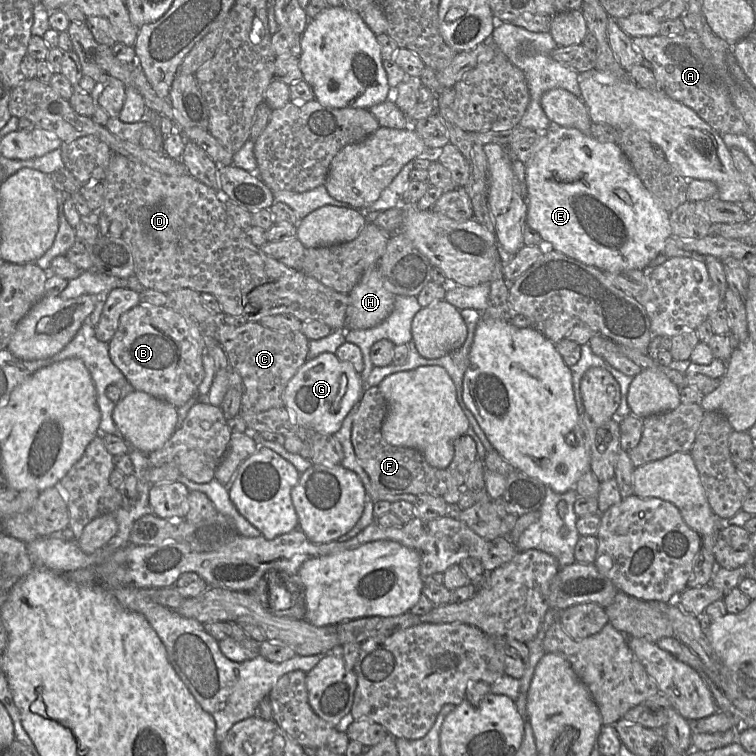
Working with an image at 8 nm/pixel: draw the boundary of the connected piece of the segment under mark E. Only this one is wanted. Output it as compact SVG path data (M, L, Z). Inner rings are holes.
M559 125L551 126L546 132L543 132L542 145L537 149L526 165L526 185L528 190L528 212L526 224L536 230L543 241L552 245L552 250L561 252L573 259L576 259L586 265L595 266L603 272L616 272L623 270L644 270L649 263L662 253L666 240L672 236L670 225L670 213L667 212L657 201L657 199L644 186L637 175L628 158L622 149L616 143L600 142L591 135L586 135L580 130L572 127L563 127ZM617 189L624 189L629 195L629 201L623 201L616 193Z

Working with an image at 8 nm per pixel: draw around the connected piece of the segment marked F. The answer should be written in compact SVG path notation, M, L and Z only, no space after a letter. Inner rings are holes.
M369 387L364 391L359 401L351 433L356 457L378 490L390 494L410 493L443 496L464 485L468 471L477 458L476 443L468 434L461 435L454 440L454 457L450 465L444 469L439 469L431 466L419 450L393 446L386 442L381 433L386 414L387 402L379 387Z

